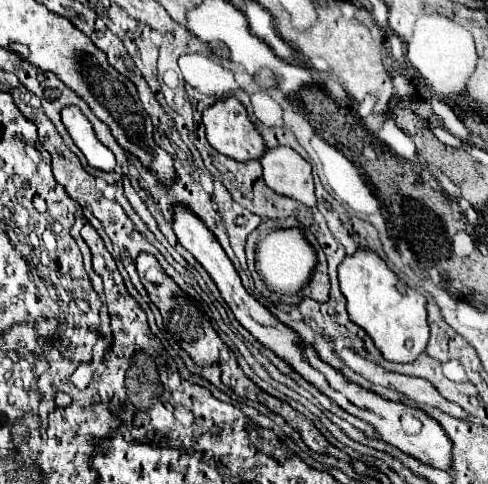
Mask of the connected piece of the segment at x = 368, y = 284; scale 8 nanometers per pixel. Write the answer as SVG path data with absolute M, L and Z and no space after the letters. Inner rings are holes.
M359 250L353 256L345 256L339 266L339 286L347 298L349 318L373 338L385 360L413 362L425 352L429 342L427 298L411 290L373 250Z

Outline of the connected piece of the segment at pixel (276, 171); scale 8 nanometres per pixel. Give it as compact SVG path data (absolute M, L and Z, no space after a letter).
M267 148L261 156L265 184L277 194L289 196L305 206L315 206L315 186L311 164L303 160L293 148Z

